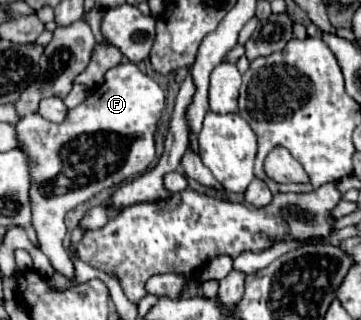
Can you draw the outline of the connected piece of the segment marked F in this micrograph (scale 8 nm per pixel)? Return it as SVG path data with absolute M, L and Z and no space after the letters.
M121 62L109 68L103 84L93 88L77 108L69 110L61 124L45 120L37 112L19 120L19 146L25 148L33 160L33 228L37 230L41 252L65 278L75 280L75 266L63 248L65 214L77 204L91 200L101 190L131 180L147 170L155 158L153 136L163 108L165 92L161 86L133 62Z

